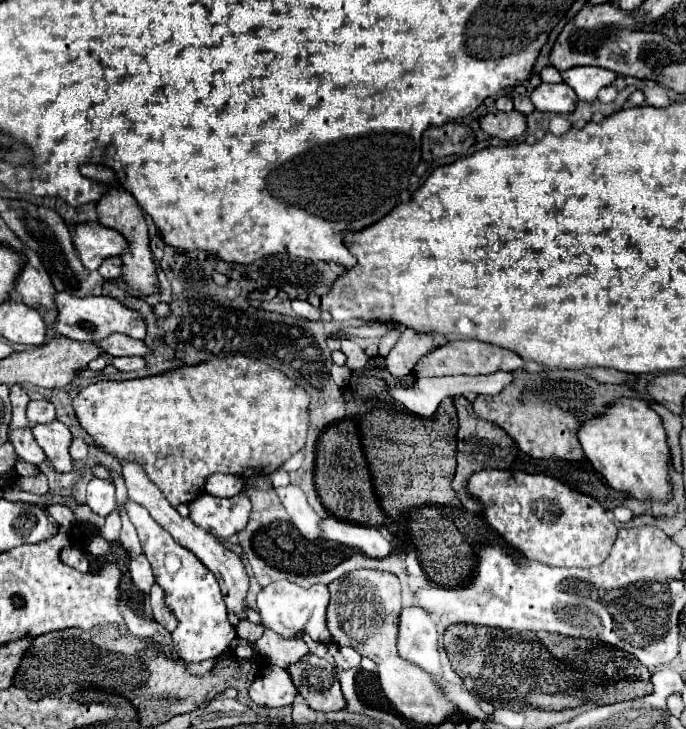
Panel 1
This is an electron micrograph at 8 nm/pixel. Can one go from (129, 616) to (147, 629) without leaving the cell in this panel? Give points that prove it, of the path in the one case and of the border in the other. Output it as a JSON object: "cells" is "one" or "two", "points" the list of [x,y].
{"cells":"one","points":[[135,628]]}

